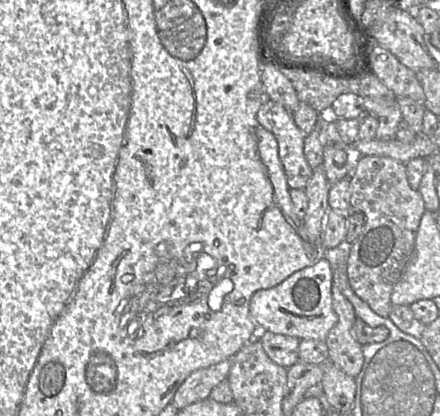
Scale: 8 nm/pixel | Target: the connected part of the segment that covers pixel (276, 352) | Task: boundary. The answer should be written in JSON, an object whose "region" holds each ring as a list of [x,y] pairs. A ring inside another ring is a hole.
{"region":[[[266,331],[258,340],[268,357],[276,364],[289,368],[298,362],[298,347],[301,339]]]}

